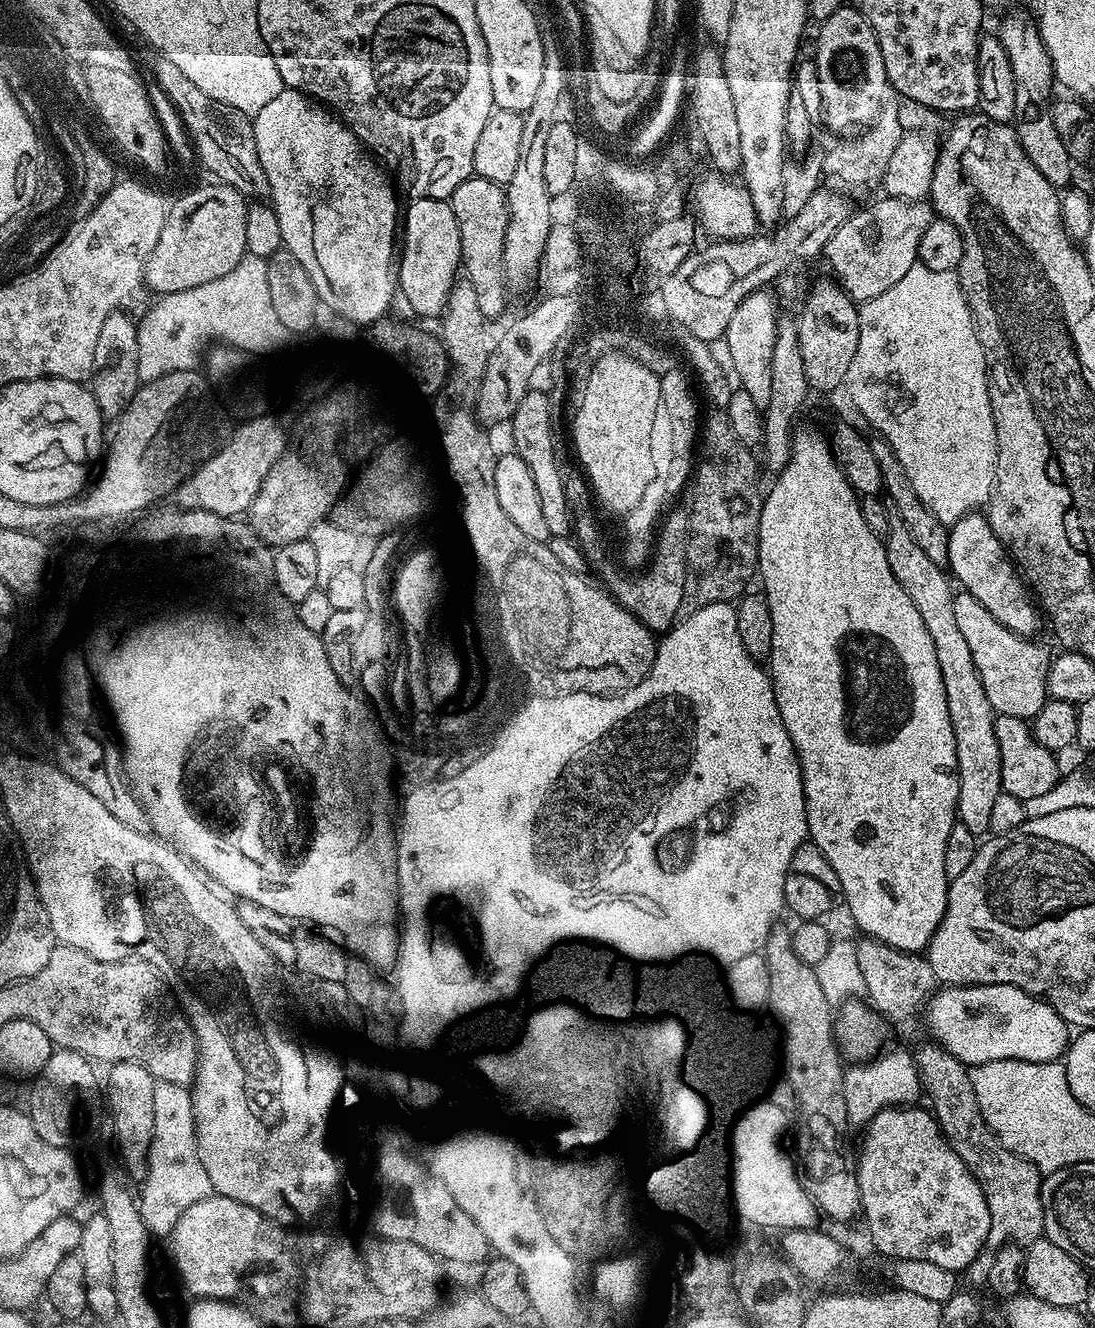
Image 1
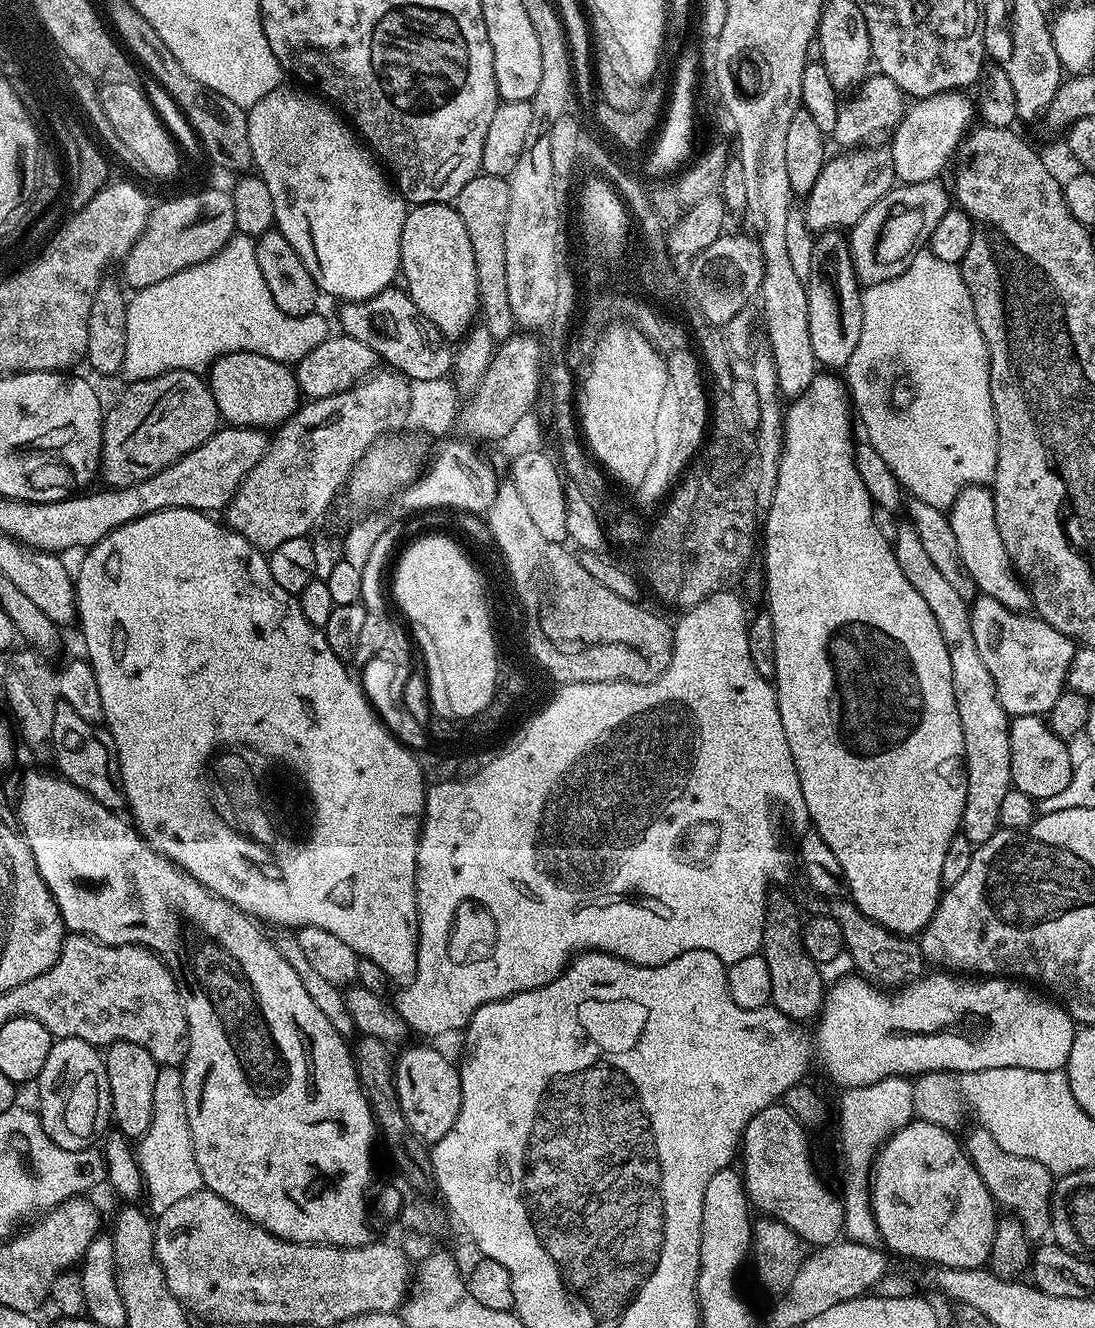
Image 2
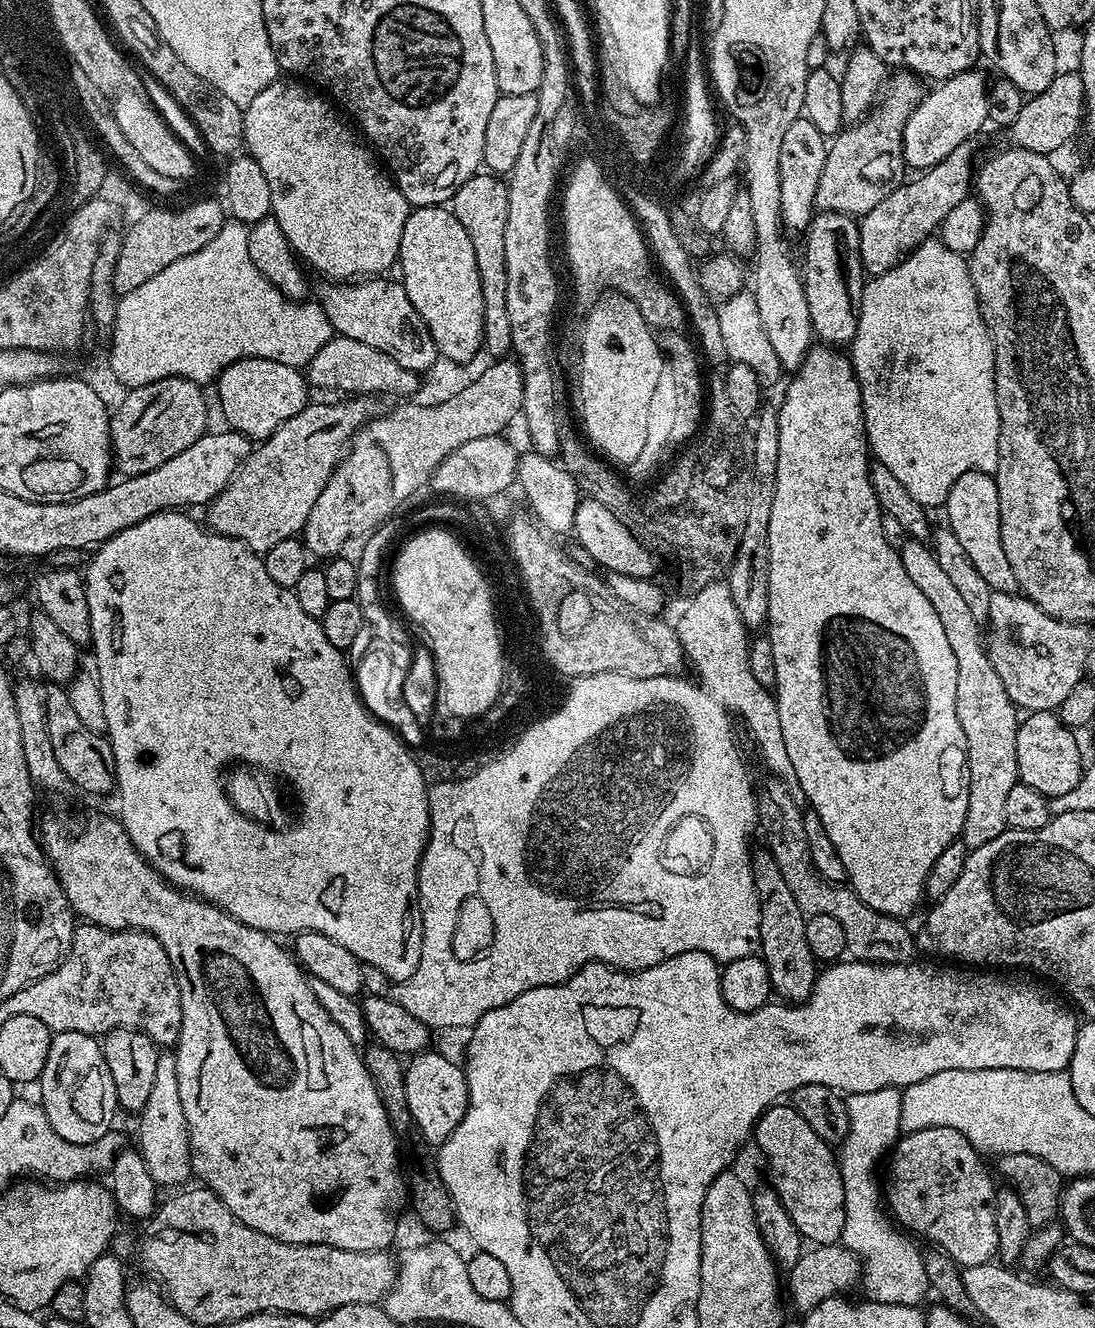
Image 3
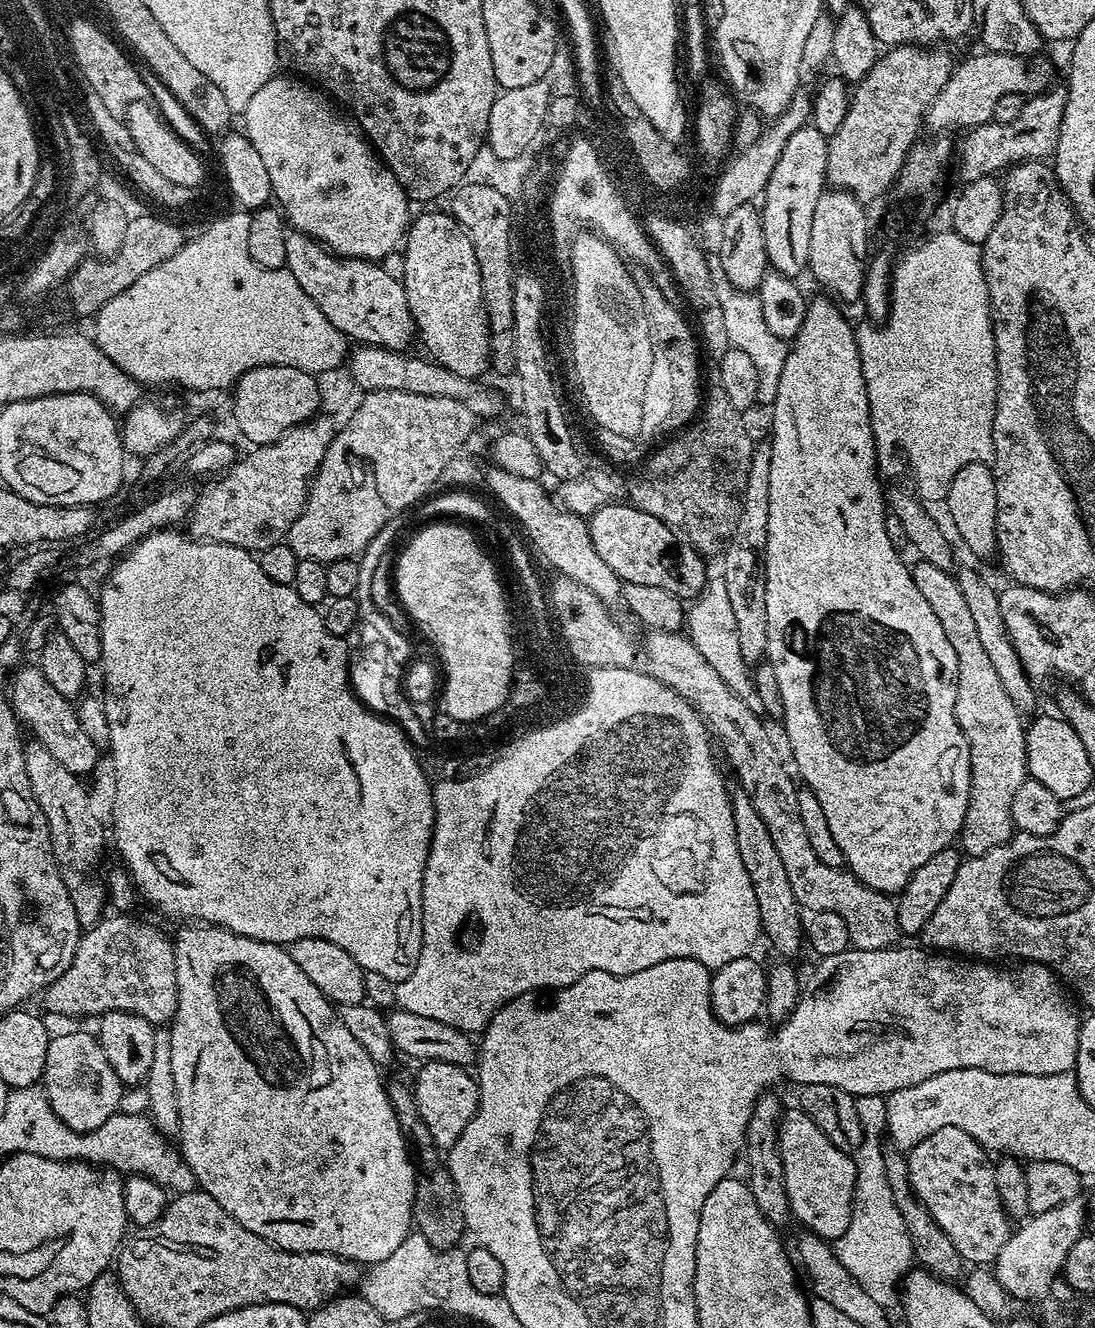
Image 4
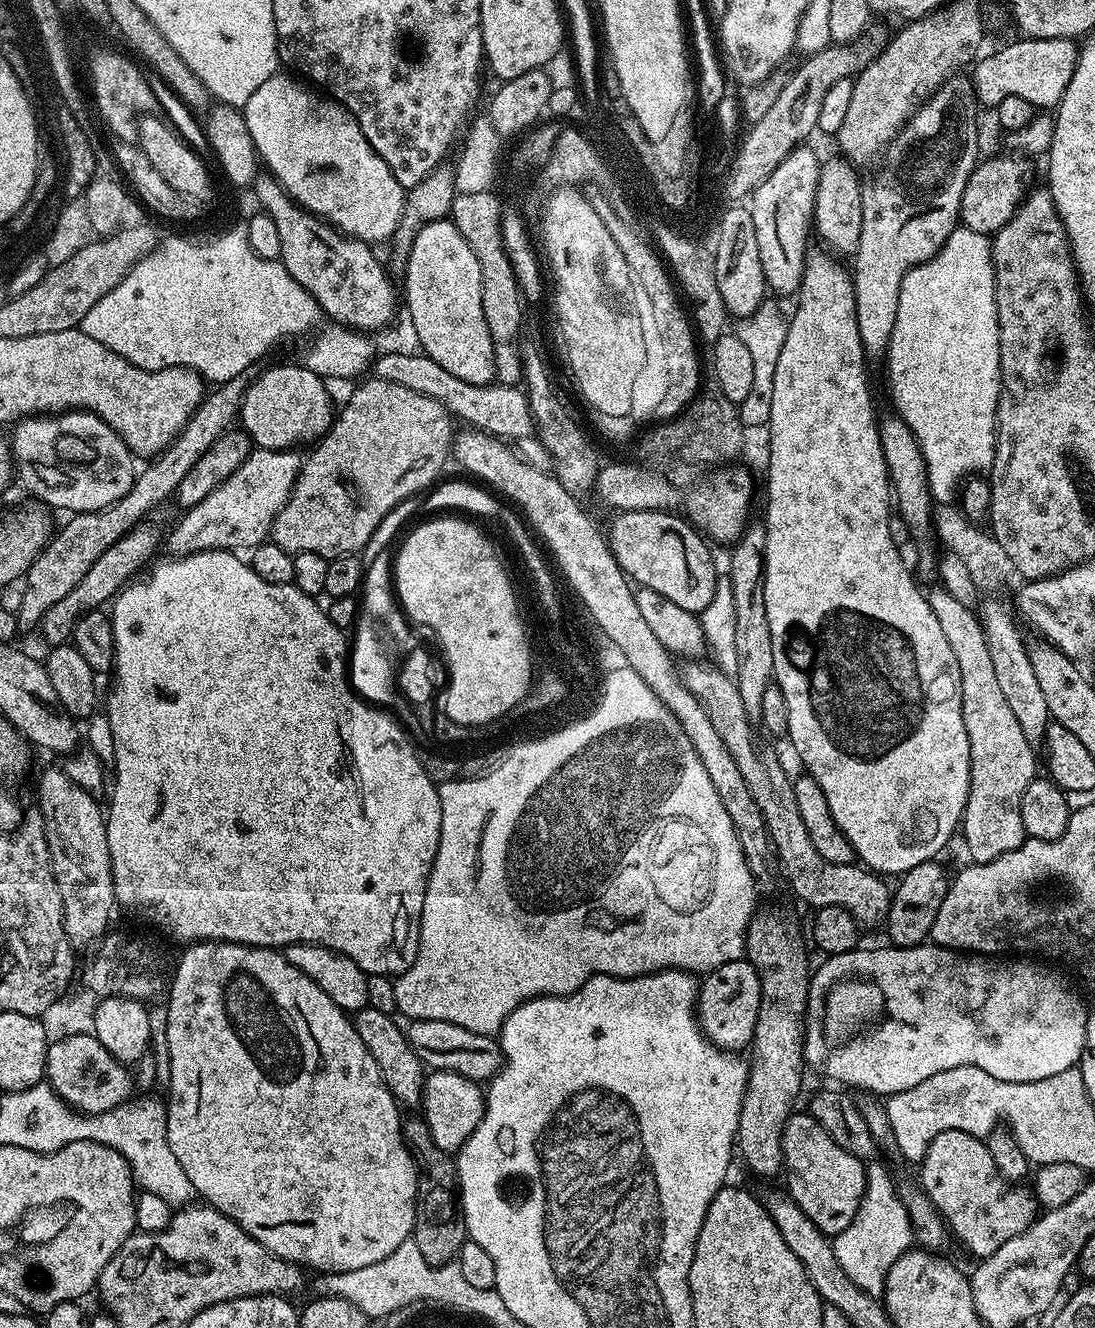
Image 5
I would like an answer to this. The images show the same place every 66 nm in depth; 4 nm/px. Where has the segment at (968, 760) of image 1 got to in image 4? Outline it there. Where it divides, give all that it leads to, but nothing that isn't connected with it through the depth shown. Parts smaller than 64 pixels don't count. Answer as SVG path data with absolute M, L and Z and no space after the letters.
M925 560L913 563L911 569L914 586L918 586L930 610L934 610L958 658L956 717L970 746L970 798L964 824L960 827L958 844L968 856L981 856L994 850L994 846L1002 846L1002 842L1014 835L1011 814L1014 794L1018 786L1029 779L1024 737L1026 724L1020 721L1023 720L1022 713L1014 706L1014 702L1010 702L1006 690L1002 690L1002 682L978 638L974 618L970 615L955 575L938 570L938 566L930 566L930 562Z

